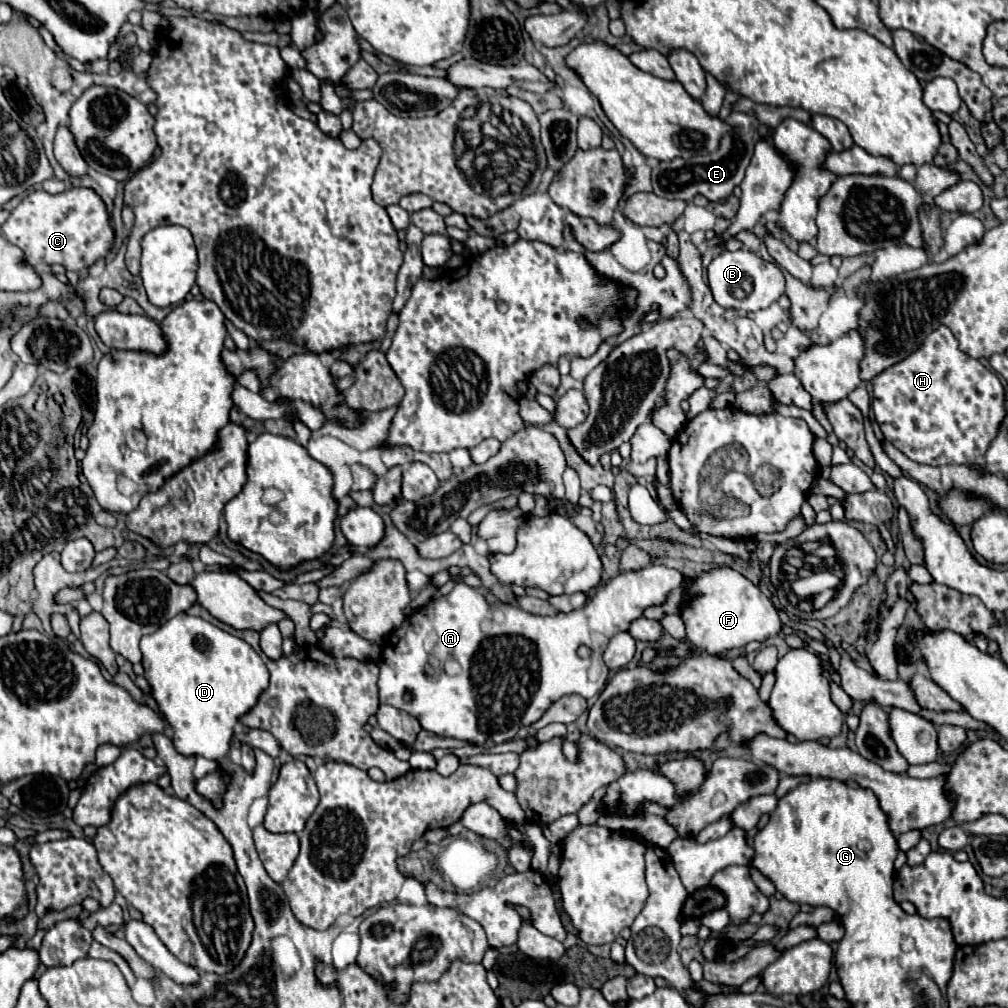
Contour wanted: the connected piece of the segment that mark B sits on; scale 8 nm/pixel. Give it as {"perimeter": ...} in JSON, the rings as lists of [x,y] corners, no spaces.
{"perimeter":[[[723,250],[709,264],[707,278],[709,278],[709,288],[713,292],[713,298],[719,306],[737,308],[745,312],[757,312],[761,308],[769,308],[785,292],[785,280],[781,270],[775,264],[765,262],[763,258],[747,250],[737,250],[737,252]]]}

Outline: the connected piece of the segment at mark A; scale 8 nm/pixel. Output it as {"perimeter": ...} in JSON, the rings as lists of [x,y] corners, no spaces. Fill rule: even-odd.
{"perimeter":[[[653,564],[651,568],[639,572],[615,576],[607,584],[597,586],[583,608],[559,612],[555,616],[537,616],[507,602],[489,604],[479,590],[457,582],[447,596],[433,598],[429,604],[415,610],[411,616],[407,616],[403,626],[387,638],[387,646],[381,654],[383,662],[377,684],[379,700],[409,712],[419,720],[423,730],[445,738],[467,740],[479,746],[507,742],[519,732],[521,726],[531,726],[537,722],[553,700],[559,700],[565,694],[579,694],[583,698],[593,698],[599,694],[609,678],[609,668],[601,658],[603,650],[607,648],[607,640],[617,632],[629,630],[629,624],[639,618],[647,606],[665,602],[665,596],[677,588],[681,580],[681,572],[663,564]],[[581,644],[587,644],[593,652],[587,660],[577,656],[577,648]],[[449,660],[459,666],[455,674],[445,670]],[[405,692],[411,692],[411,702],[405,700]]]}

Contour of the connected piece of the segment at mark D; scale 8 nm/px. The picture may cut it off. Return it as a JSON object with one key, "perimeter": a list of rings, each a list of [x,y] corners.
{"perimeter":[[[177,614],[167,624],[163,624],[157,632],[141,638],[143,652],[143,668],[145,678],[153,688],[153,698],[159,704],[165,720],[173,730],[173,744],[185,756],[205,756],[209,760],[219,760],[227,754],[229,742],[233,736],[233,726],[239,722],[239,716],[249,712],[255,706],[255,700],[269,684],[269,670],[263,664],[261,656],[241,638],[223,632],[211,622]]]}

